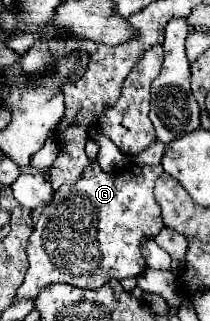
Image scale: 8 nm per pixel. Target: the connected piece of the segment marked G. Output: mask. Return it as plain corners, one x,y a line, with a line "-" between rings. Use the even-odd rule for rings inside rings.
96,160
84,170
82,178
74,184
60,186
52,200
42,208
40,218
34,226
34,232
30,236
28,244
28,262
30,268
26,272
24,284
20,286
16,298
36,298
42,288
48,284
64,282
78,288
100,288
108,280
124,280
124,278
136,278
146,270
144,256
140,252
140,244
144,238
154,238
162,230
162,218
160,208
154,200
154,182
162,174
162,166
138,166
136,162
130,162
128,166
122,166
120,170
108,174
100,168

